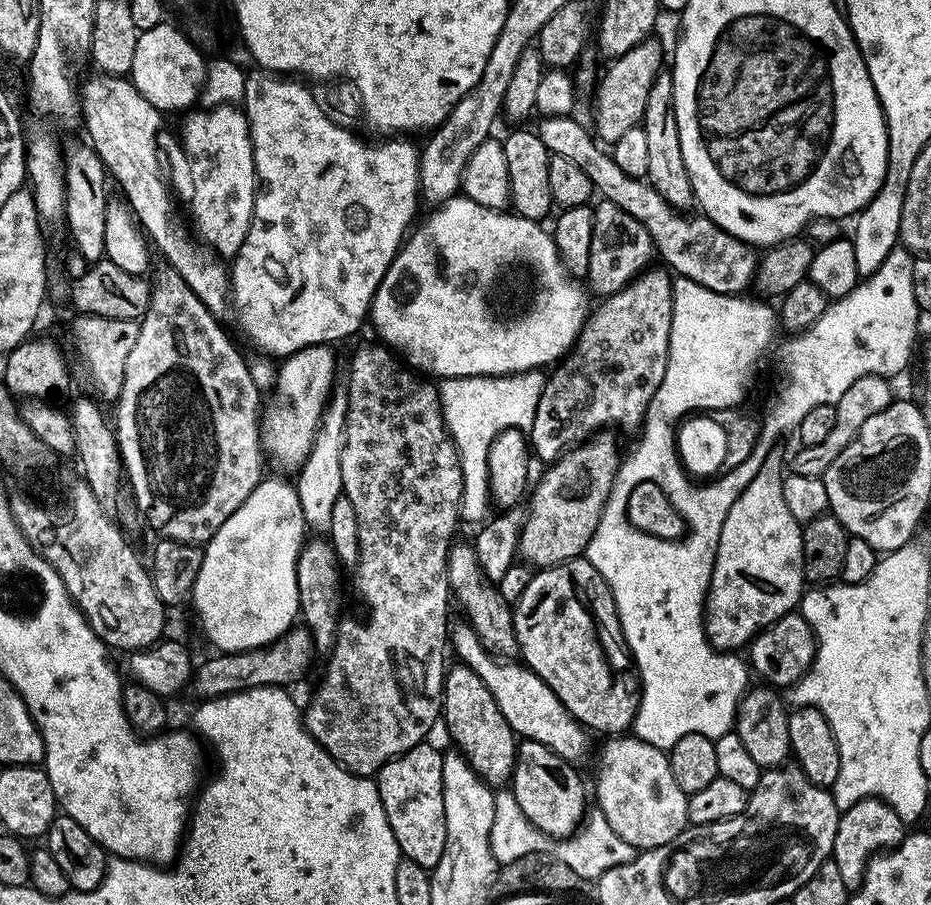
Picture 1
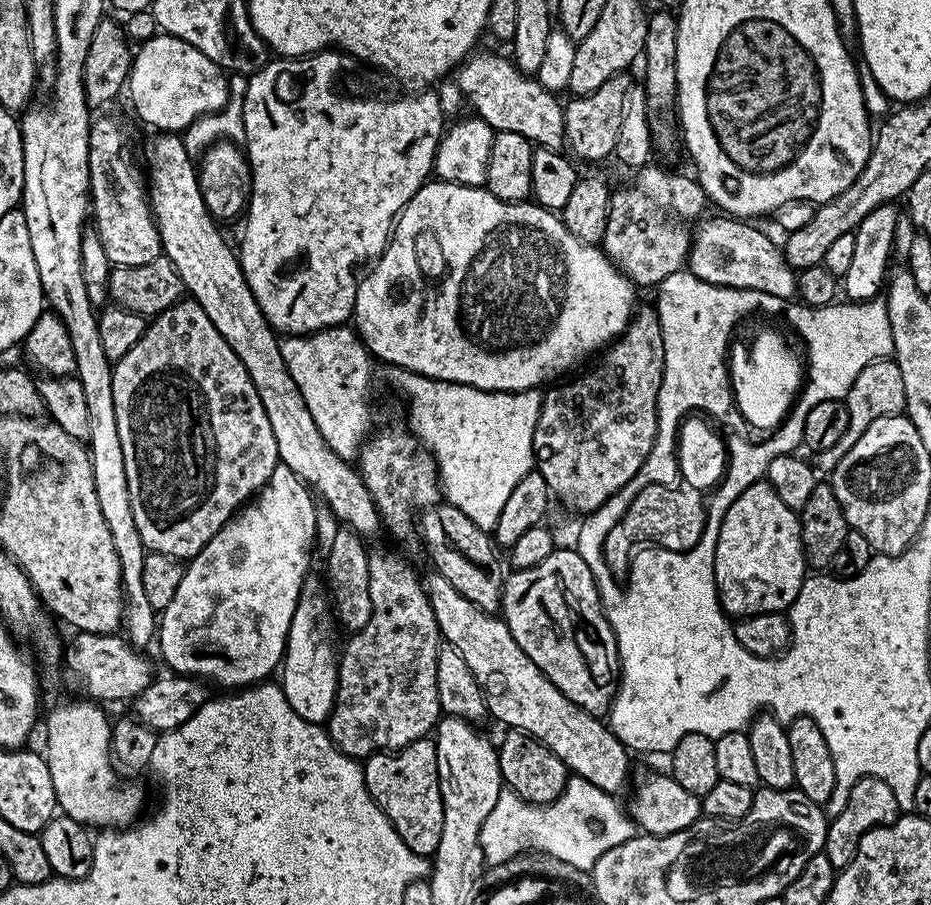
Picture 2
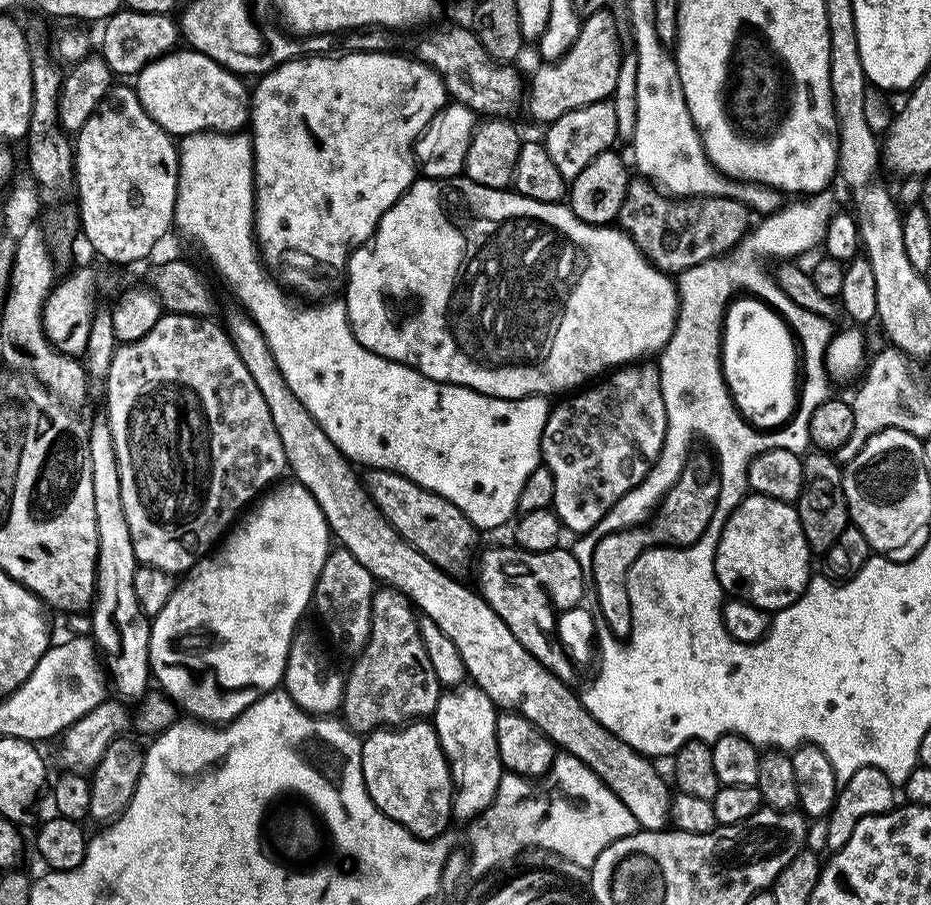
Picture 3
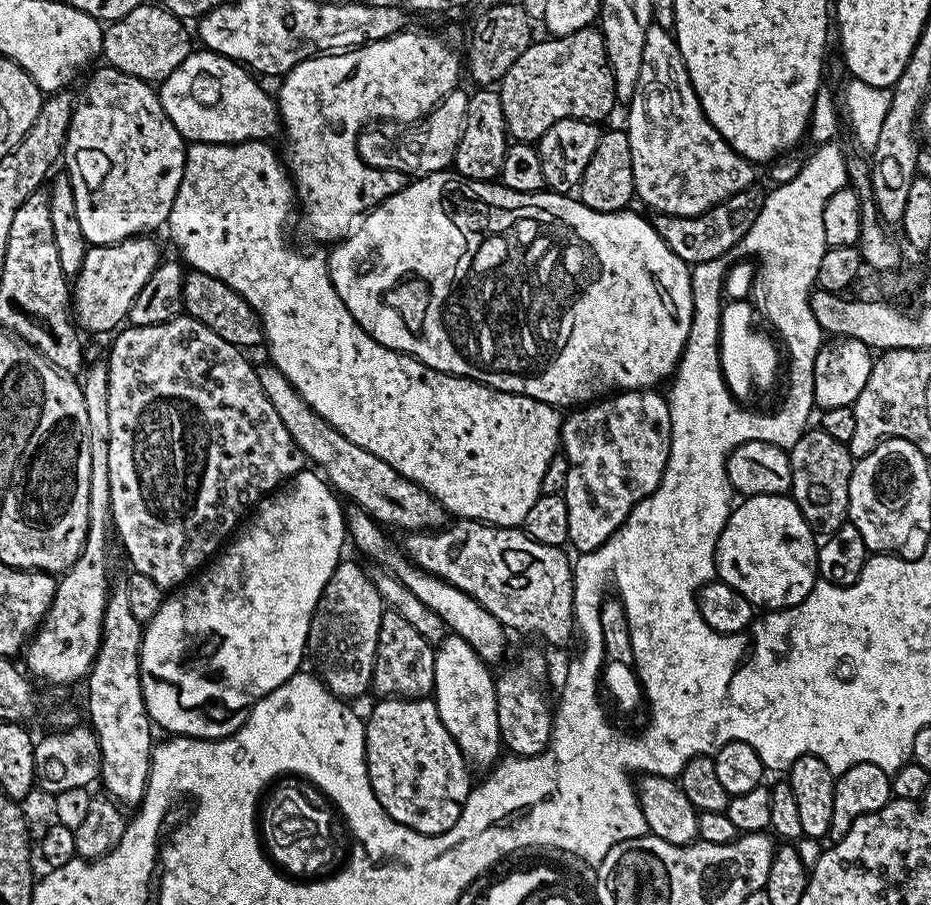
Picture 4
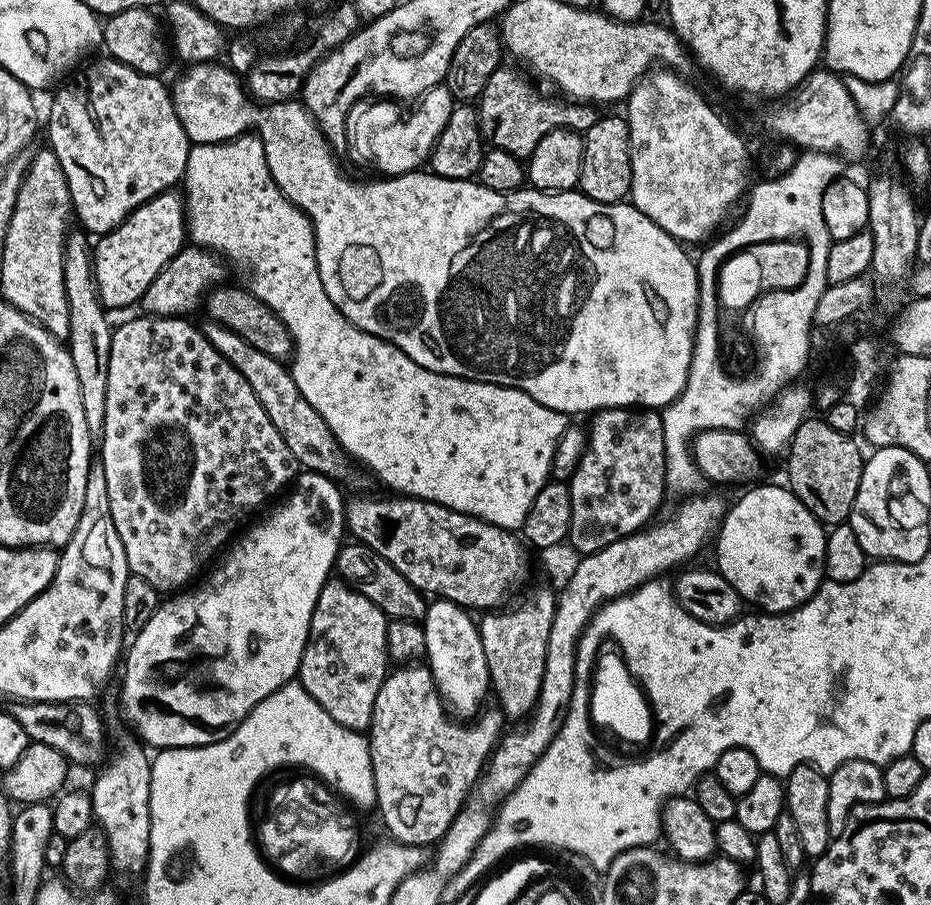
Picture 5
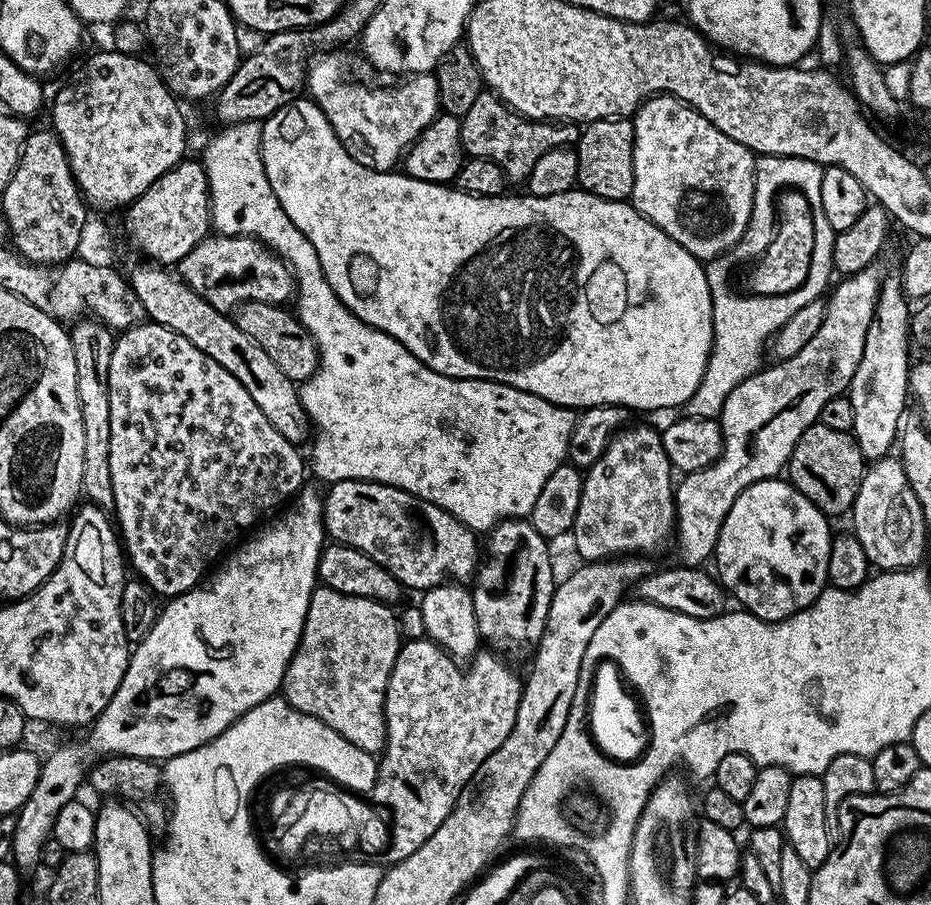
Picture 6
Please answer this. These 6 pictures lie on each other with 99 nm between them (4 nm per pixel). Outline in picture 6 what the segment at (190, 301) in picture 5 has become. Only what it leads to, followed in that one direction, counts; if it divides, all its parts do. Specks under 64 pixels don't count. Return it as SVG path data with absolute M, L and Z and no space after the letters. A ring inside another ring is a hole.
M205 236L178 265L180 279L214 310L228 314L246 302L287 305L296 290L296 277L288 263L255 236Z

